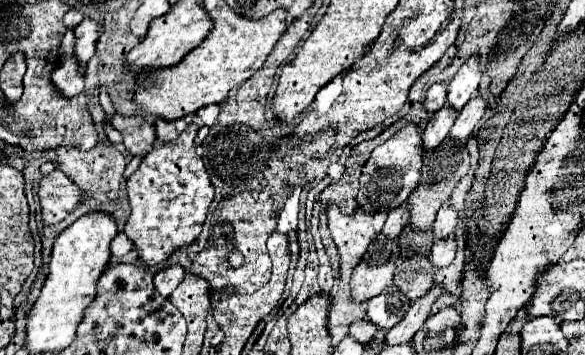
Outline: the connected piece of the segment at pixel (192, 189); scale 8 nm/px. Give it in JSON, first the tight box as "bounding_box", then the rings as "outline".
{"bounding_box":[124,123,214,267],"outline":[[[190,123],[178,139],[170,143],[156,141],[128,179],[130,217],[124,225],[124,233],[134,243],[138,259],[148,267],[166,261],[178,247],[192,243],[200,235],[210,203],[214,201],[214,185],[204,161],[196,155],[194,139],[198,129],[196,123]]]}

